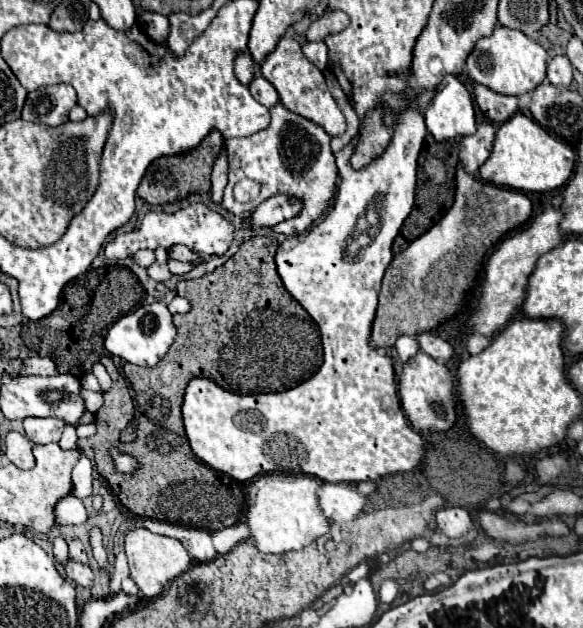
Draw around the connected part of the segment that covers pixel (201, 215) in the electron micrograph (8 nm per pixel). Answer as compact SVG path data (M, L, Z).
M195 202L195 204L189 204L187 208L177 210L173 214L165 214L165 212L145 214L145 218L143 218L143 222L141 222L141 226L137 230L115 236L113 240L107 242L105 256L109 260L121 260L121 258L127 258L127 256L135 254L137 250L143 250L143 248L155 250L157 246L169 248L173 244L185 244L187 248L191 248L191 250L195 250L199 254L211 256L211 254L227 252L231 240L233 240L233 226L219 212L211 210L205 204Z

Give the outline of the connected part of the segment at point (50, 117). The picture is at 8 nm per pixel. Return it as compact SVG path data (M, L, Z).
M71 84L41 86L27 94L23 118L27 122L41 122L59 126L69 120L69 110L77 104L77 92Z

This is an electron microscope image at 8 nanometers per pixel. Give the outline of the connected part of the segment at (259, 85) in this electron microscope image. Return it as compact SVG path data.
M257 74L257 76L251 80L249 92L251 92L251 96L253 96L257 102L261 102L265 108L271 108L275 102L279 102L277 90L275 90L273 84L267 82L261 74Z

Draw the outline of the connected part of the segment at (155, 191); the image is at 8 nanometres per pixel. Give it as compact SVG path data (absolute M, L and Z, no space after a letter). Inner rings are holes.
M213 130L195 150L183 156L163 156L157 158L145 172L137 194L151 206L161 206L161 204L173 204L181 198L187 198L189 194L207 194L211 190L211 168L213 162L221 150L223 136Z

